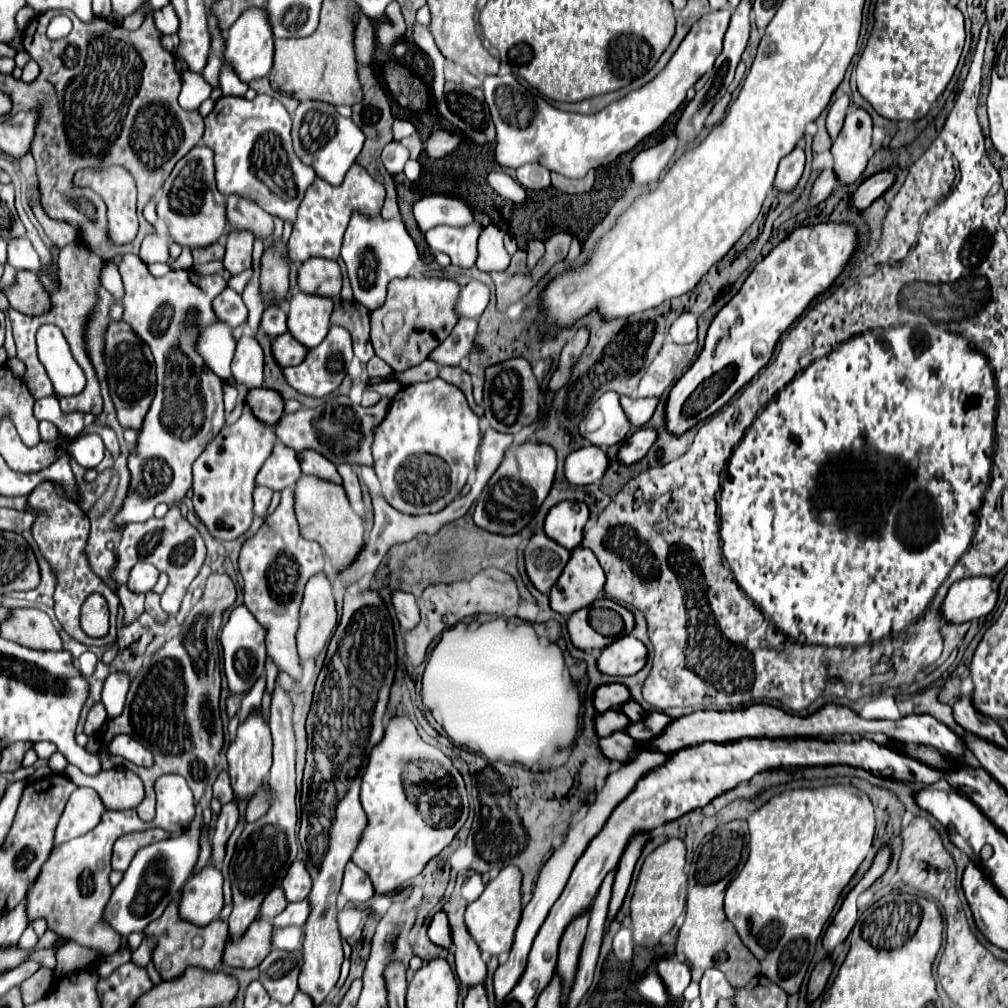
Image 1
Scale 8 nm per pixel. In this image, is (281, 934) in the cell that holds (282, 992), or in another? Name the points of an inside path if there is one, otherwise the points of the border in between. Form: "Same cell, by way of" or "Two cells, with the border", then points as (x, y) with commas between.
Two cells, with the border (273, 948), (286, 951), (302, 951)

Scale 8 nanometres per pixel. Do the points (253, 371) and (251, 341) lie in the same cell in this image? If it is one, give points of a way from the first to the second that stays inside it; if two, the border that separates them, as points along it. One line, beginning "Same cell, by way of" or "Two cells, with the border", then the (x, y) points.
Same cell, by way of (255, 356)

